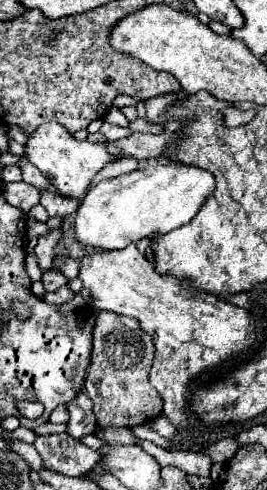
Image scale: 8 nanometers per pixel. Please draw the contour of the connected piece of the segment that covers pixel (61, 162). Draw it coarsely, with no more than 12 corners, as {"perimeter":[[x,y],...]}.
{"perimeter":[[53,121],[27,135],[25,157],[59,193],[83,199],[113,157]]}

